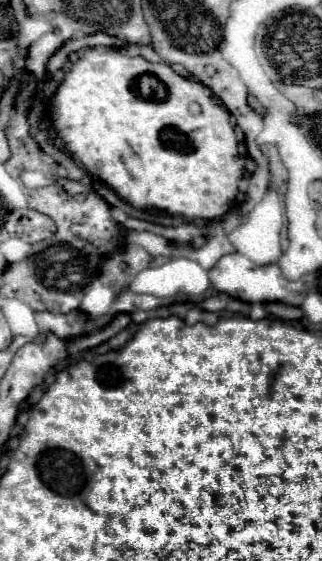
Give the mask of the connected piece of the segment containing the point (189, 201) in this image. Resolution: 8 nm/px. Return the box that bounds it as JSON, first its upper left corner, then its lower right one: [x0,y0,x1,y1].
[52,46,244,221]

